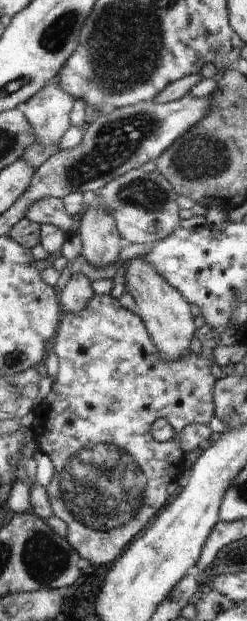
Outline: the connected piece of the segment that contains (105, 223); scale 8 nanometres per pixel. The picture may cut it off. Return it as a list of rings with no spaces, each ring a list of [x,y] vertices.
[[[89,206],[81,213],[81,217],[80,230],[77,234],[80,235],[80,240],[82,240],[83,250],[81,255],[84,259],[97,270],[119,263],[120,251],[129,243],[118,233],[114,218],[100,206]]]

